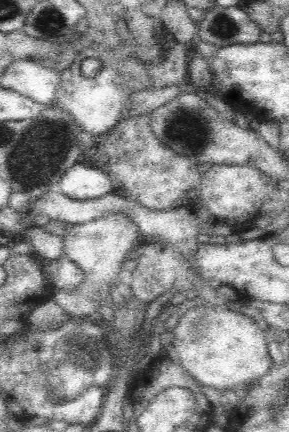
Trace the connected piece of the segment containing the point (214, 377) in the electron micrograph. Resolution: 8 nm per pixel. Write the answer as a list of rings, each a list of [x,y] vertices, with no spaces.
[[[206,302],[187,309],[172,332],[171,345],[180,357],[180,366],[212,395],[213,388],[218,393],[218,390],[237,390],[248,386],[268,374],[273,365],[266,333],[260,330],[258,323],[222,304]]]

